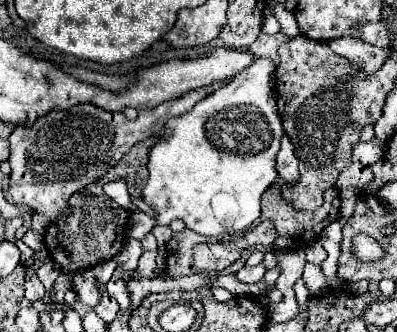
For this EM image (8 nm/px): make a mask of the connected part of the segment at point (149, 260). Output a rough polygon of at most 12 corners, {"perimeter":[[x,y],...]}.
{"perimeter":[[157,250],[143,251],[136,269],[140,277],[154,279]]}

